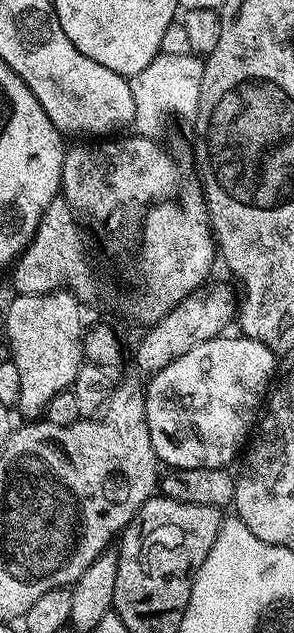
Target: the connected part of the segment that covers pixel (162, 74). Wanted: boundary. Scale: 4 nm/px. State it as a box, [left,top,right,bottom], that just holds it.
[128,52,202,141]

